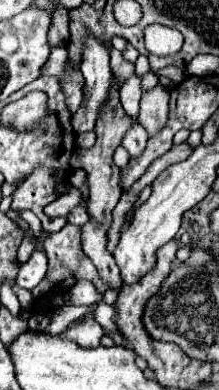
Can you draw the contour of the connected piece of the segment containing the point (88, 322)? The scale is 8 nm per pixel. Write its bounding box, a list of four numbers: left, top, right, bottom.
[59,310,103,348]

